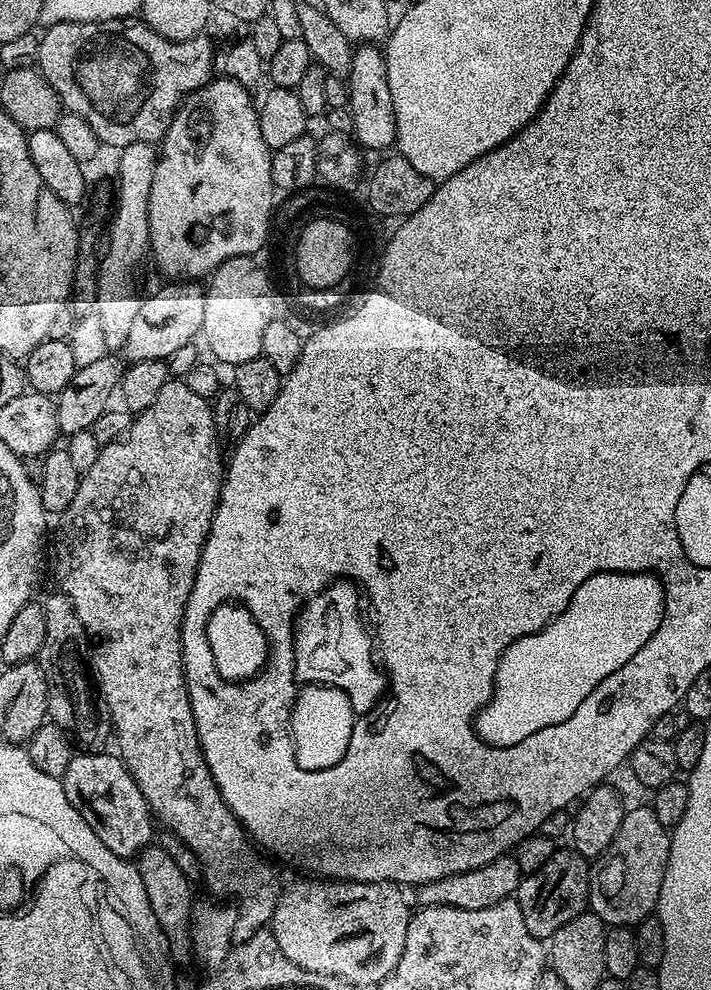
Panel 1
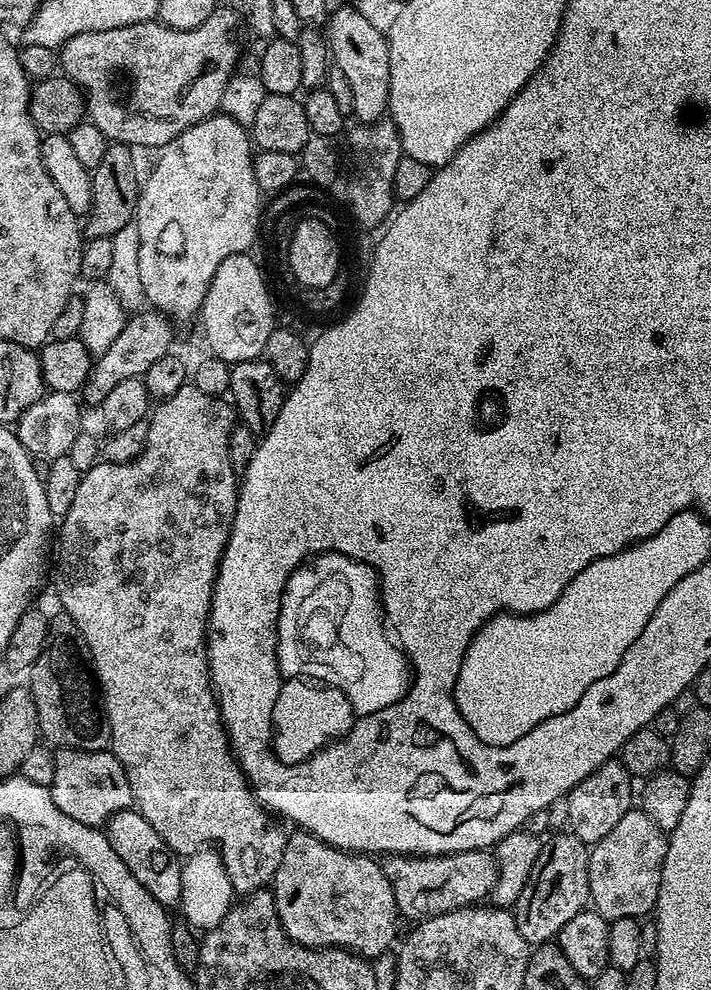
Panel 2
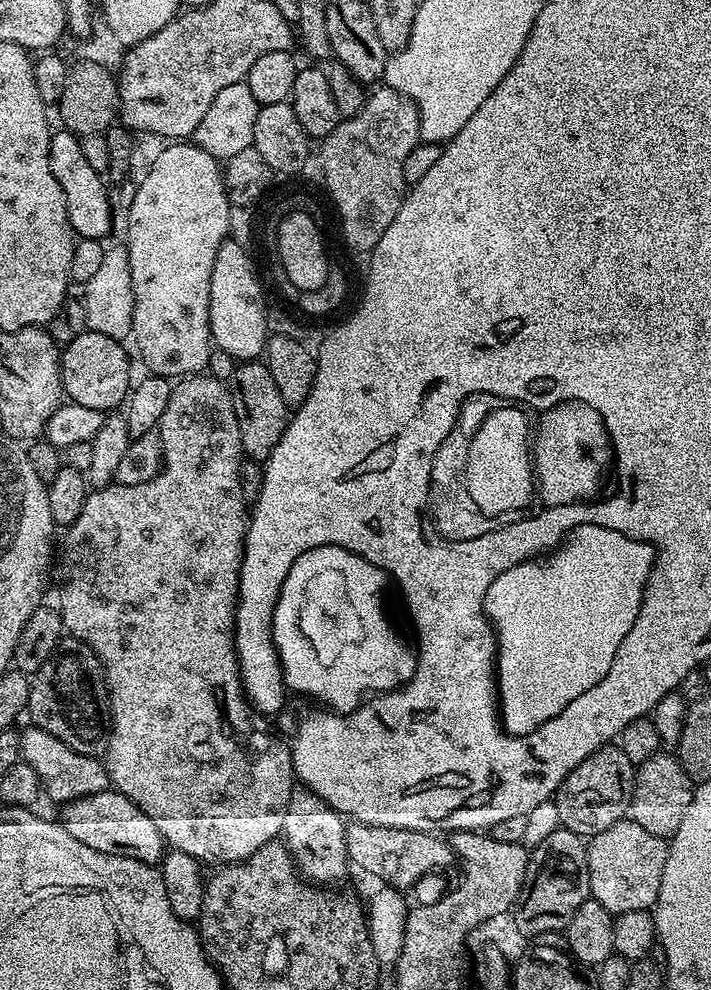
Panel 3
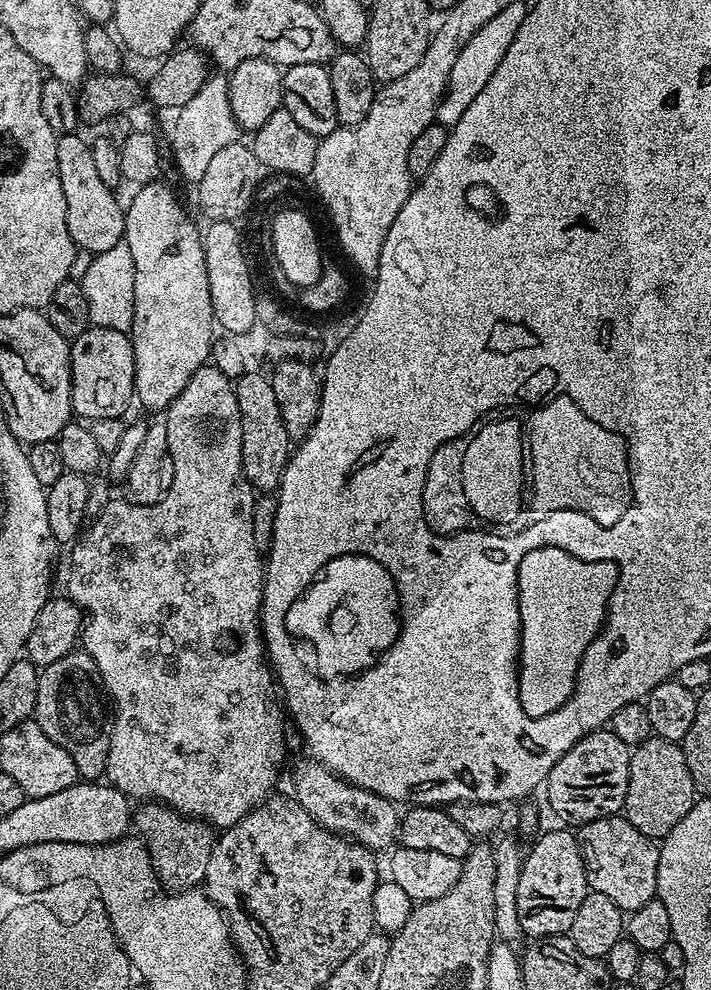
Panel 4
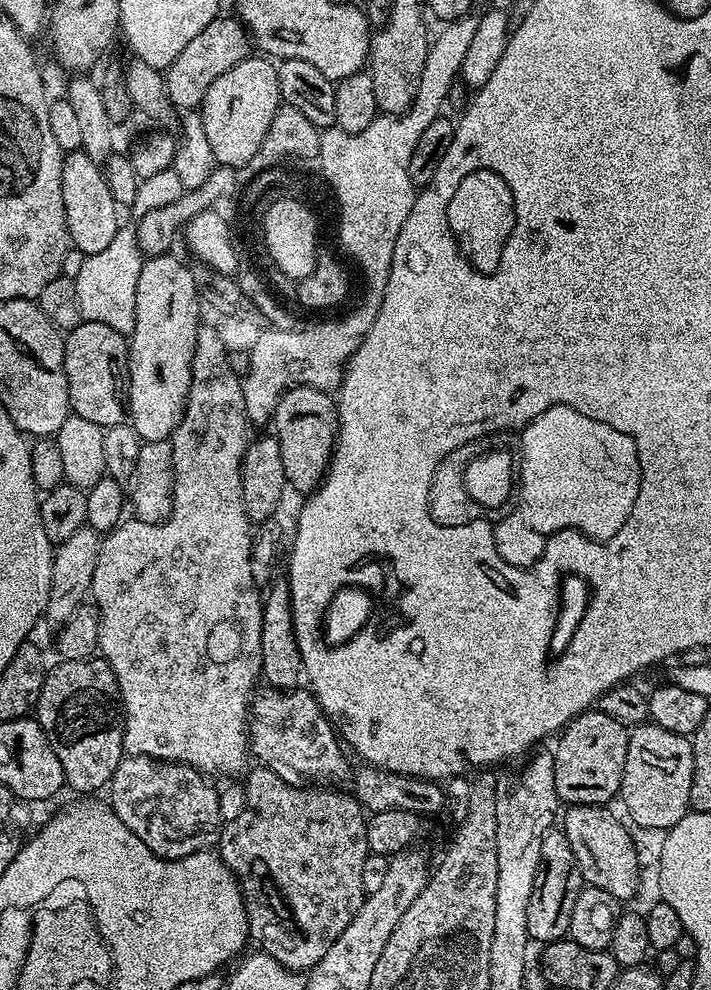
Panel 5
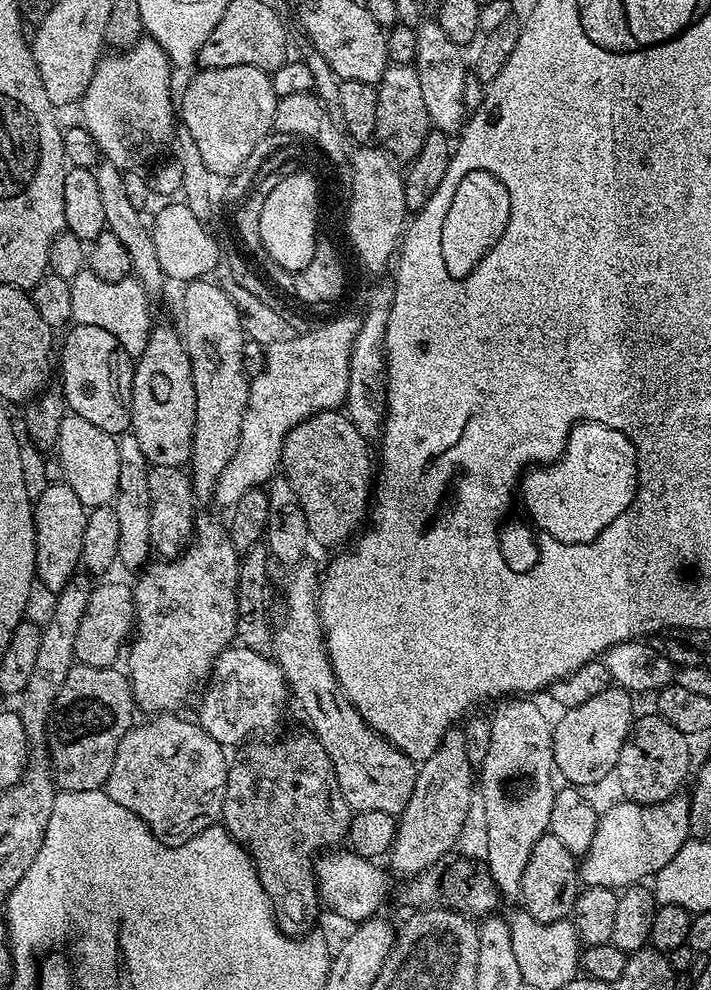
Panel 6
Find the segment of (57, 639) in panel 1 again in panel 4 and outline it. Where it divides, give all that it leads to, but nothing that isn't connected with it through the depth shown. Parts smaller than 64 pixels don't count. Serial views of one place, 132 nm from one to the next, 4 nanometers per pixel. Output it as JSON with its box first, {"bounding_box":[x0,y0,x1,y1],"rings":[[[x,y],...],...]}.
{"bounding_box":[34,652,114,781],"rings":[[[67,652],[58,662],[50,662],[50,666],[42,669],[34,719],[50,742],[58,742],[58,746],[74,758],[74,766],[78,766],[85,781],[99,781],[107,773],[114,716],[110,711],[110,697],[104,691],[102,674],[98,674],[98,666],[94,666],[94,658],[90,658],[88,652]]]}

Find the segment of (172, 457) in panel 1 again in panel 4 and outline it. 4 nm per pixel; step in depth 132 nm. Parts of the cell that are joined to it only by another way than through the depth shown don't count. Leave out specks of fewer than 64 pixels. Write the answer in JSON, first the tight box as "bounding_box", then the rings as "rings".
{"bounding_box":[66,366,286,830],"rings":[[[211,366],[199,368],[194,378],[186,382],[186,390],[182,390],[182,394],[178,394],[178,398],[174,398],[172,405],[163,413],[162,421],[173,456],[173,484],[166,495],[153,505],[134,505],[125,498],[109,501],[102,514],[93,519],[71,545],[72,569],[68,572],[66,595],[86,617],[82,628],[82,648],[90,654],[90,658],[94,658],[94,666],[98,666],[98,674],[102,674],[104,691],[114,705],[106,773],[112,787],[133,801],[167,804],[183,816],[194,816],[211,824],[213,829],[223,830],[234,826],[257,804],[273,795],[275,788],[272,787],[280,776],[280,763],[286,757],[283,738],[286,716],[281,705],[279,708],[272,697],[274,673],[266,655],[264,634],[260,630],[266,564],[261,548],[254,542],[257,493],[242,470],[242,418],[238,414],[236,385],[226,378],[226,374],[222,374],[222,370]]]}

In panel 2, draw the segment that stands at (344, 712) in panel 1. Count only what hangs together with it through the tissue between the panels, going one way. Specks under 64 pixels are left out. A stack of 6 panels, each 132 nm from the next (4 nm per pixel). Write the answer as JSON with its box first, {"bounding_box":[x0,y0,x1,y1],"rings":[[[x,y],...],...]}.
{"bounding_box":[272,678,358,764],"rings":[[[288,678],[278,690],[272,719],[272,751],[284,764],[302,764],[317,752],[347,736],[358,717],[342,690],[321,686],[307,678]]]}

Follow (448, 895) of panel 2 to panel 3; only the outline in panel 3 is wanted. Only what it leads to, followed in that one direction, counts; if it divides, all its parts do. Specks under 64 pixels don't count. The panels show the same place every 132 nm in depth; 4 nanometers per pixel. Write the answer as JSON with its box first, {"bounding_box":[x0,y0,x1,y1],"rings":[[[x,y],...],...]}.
{"bounding_box":[345,823,454,890],"rings":[[[349,823],[345,830],[348,859],[368,876],[389,888],[409,890],[423,876],[454,864],[451,843],[443,835],[418,830],[394,830],[386,826]]]}

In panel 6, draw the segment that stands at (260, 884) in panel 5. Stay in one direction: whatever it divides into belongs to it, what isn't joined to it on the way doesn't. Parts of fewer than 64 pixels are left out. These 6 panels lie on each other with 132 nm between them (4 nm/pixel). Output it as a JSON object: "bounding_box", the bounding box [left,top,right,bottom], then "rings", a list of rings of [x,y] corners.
{"bounding_box":[223,731,352,937],"rings":[[[311,731],[296,732],[285,740],[273,744],[248,742],[239,749],[240,757],[228,765],[226,798],[224,799],[223,827],[228,829],[244,849],[256,867],[262,890],[272,903],[276,913],[276,925],[287,936],[301,937],[313,931],[316,915],[322,912],[320,891],[316,888],[314,861],[325,850],[335,849],[345,843],[352,826],[352,807],[346,802],[334,774],[334,762]]]}

